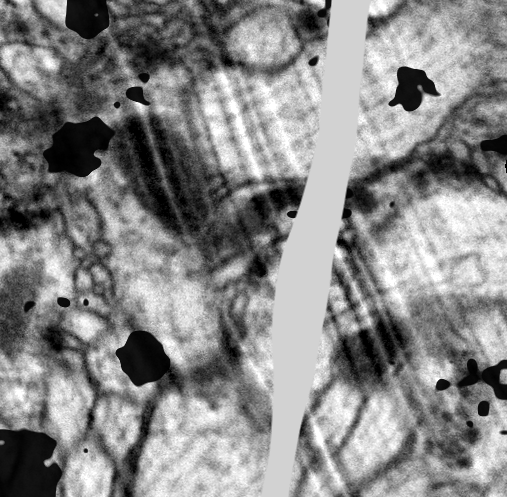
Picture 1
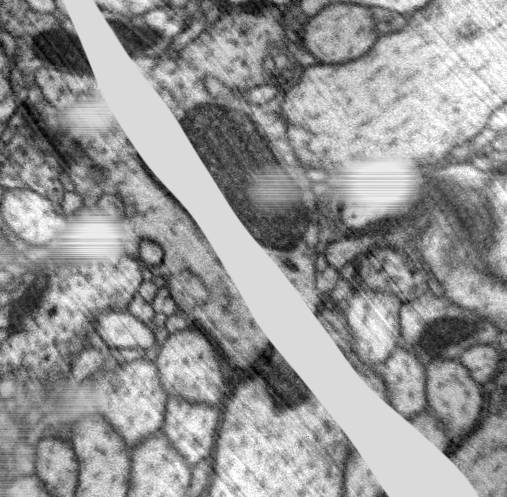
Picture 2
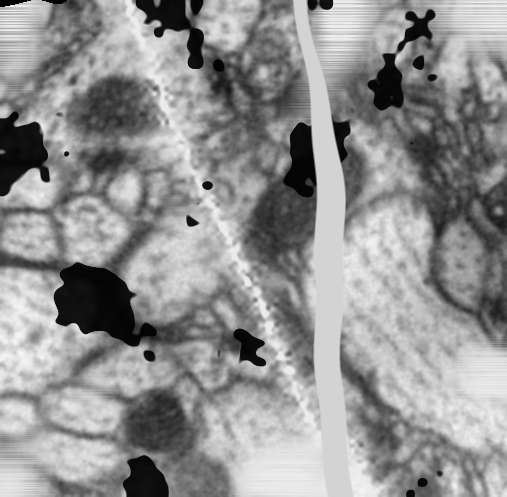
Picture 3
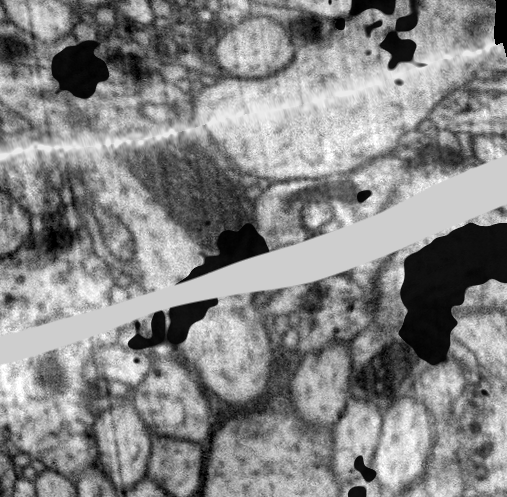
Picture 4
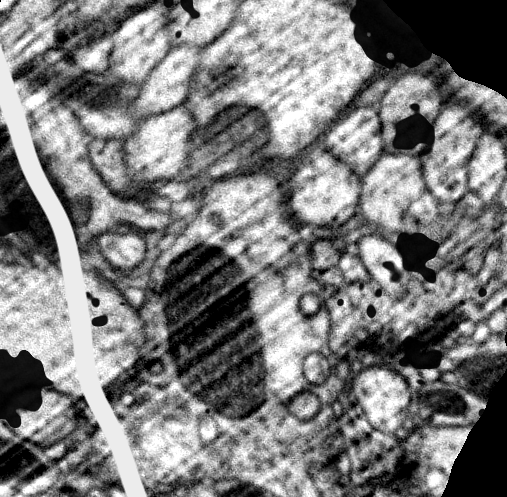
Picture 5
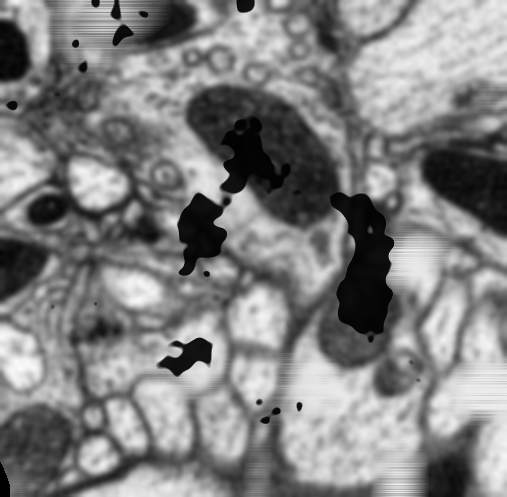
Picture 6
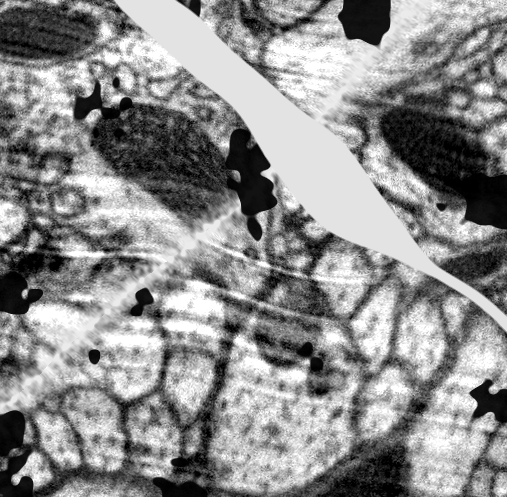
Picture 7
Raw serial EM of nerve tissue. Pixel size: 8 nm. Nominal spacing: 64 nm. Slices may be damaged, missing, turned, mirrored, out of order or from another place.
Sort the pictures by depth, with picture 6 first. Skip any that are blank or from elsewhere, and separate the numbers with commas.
6, 7, 5, 2, 4, 1, 3

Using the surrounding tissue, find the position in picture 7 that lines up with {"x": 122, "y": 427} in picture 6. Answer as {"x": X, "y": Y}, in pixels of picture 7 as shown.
{"x": 54, "y": 439}

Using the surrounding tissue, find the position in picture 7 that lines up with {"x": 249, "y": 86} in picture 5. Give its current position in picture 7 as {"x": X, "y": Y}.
{"x": 300, "y": 383}

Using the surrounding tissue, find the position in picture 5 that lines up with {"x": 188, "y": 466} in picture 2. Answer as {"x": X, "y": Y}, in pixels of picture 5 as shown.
{"x": 382, "y": 103}

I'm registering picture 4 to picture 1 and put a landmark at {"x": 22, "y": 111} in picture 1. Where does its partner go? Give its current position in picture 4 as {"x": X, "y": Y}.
{"x": 19, "y": 137}

